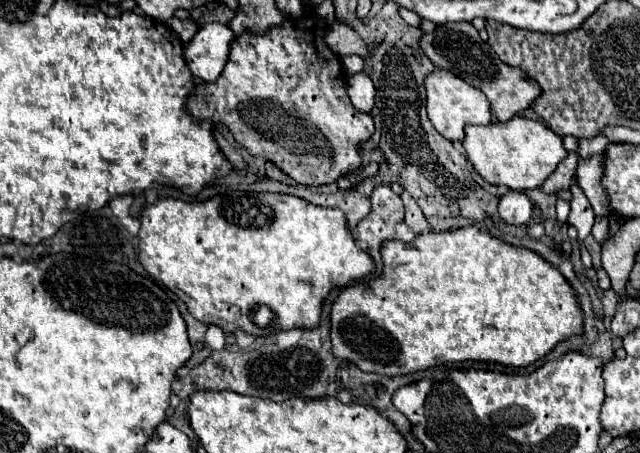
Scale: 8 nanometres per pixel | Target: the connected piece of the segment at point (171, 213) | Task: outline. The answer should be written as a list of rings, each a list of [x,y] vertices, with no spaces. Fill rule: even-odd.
[[[233,192],[233,194],[225,194],[225,196],[213,196],[205,202],[183,202],[183,200],[175,200],[175,198],[163,198],[163,200],[157,200],[155,204],[147,206],[141,214],[141,232],[139,232],[139,248],[137,248],[137,254],[139,254],[139,260],[143,264],[143,268],[151,274],[151,278],[161,284],[163,288],[175,292],[189,308],[189,312],[205,322],[205,324],[217,324],[221,326],[225,332],[235,332],[235,330],[243,330],[247,334],[253,334],[253,336],[267,336],[267,334],[273,334],[277,330],[291,330],[291,328],[317,328],[319,326],[319,320],[321,320],[321,306],[323,306],[323,300],[327,296],[321,296],[321,294],[327,294],[331,286],[335,284],[347,284],[351,280],[357,280],[357,278],[363,278],[367,274],[371,274],[375,270],[375,264],[371,260],[371,256],[361,250],[357,244],[355,244],[355,238],[351,236],[349,228],[347,228],[347,218],[343,216],[343,212],[339,208],[323,208],[323,206],[315,206],[307,200],[301,200],[297,196],[287,196],[287,194],[275,194],[275,200],[273,200],[273,206],[271,206],[271,200],[269,204],[265,202],[267,198],[271,198],[271,194],[267,194],[263,198],[263,194],[243,194],[243,192]],[[267,306],[275,318],[271,324],[267,326],[259,326],[255,316],[257,312]]]

